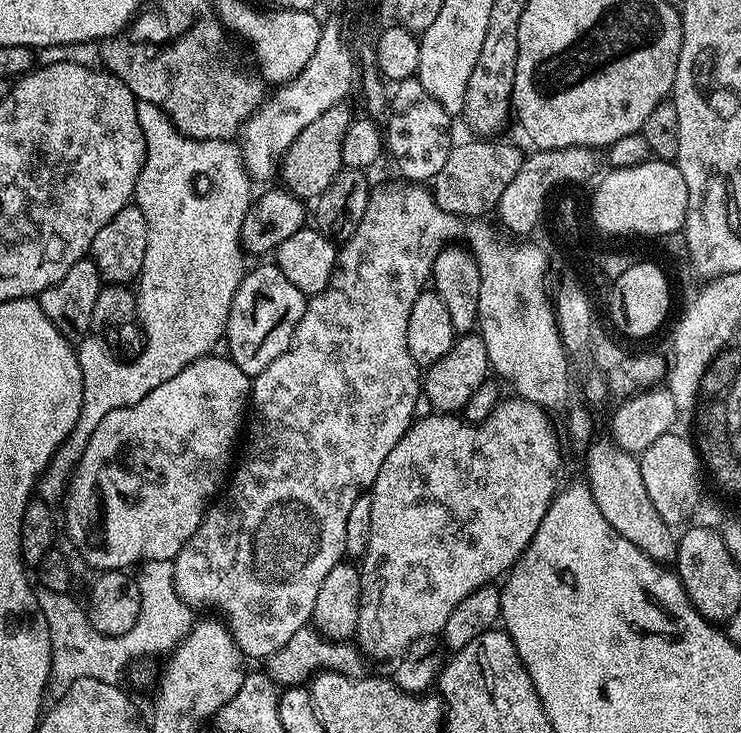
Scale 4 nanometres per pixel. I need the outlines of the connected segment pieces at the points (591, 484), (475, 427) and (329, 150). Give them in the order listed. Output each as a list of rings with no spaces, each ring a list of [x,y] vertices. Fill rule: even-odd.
[[[611,438],[593,439],[587,445],[586,451],[588,451],[586,483],[590,494],[594,494],[594,502],[598,502],[598,510],[602,510],[602,518],[606,518],[606,522],[610,522],[610,526],[614,526],[614,530],[618,530],[622,538],[630,538],[630,542],[634,542],[634,546],[641,548],[652,560],[675,561],[677,537],[662,518],[662,514],[654,510],[650,494],[646,494],[639,459],[633,453],[619,448]]]
[[[519,398],[501,399],[496,409],[480,424],[470,424],[456,414],[424,414],[412,423],[402,434],[402,438],[386,454],[386,462],[382,462],[382,470],[378,470],[378,478],[374,478],[370,489],[370,538],[362,557],[360,569],[360,609],[358,610],[358,626],[355,641],[365,657],[373,660],[395,661],[414,642],[414,638],[435,636],[443,633],[450,614],[454,614],[454,606],[462,602],[462,598],[470,598],[480,588],[499,581],[511,572],[520,555],[528,548],[534,538],[538,526],[542,526],[542,518],[546,518],[546,510],[552,505],[560,480],[560,440],[556,437],[556,428],[545,409],[534,402]]]
[[[347,103],[335,104],[322,114],[322,118],[314,118],[298,138],[294,138],[292,145],[284,152],[284,159],[280,161],[278,176],[283,187],[305,202],[315,201],[316,197],[334,182],[334,174],[338,174],[344,167],[342,162],[342,138],[346,130],[352,125],[354,113],[348,109]]]

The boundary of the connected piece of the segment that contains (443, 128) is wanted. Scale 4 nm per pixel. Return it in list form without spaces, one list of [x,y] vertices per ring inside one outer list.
[[[418,78],[401,80],[391,89],[390,103],[387,105],[386,152],[396,159],[396,168],[408,182],[431,182],[438,170],[446,163],[446,158],[454,146],[451,124],[453,117],[430,94]]]

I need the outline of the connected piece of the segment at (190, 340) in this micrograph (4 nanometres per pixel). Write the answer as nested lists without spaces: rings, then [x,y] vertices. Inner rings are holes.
[[[145,100],[137,103],[136,117],[144,135],[144,165],[136,179],[134,204],[142,210],[148,227],[146,258],[142,262],[138,277],[140,288],[136,292],[136,313],[142,329],[142,347],[138,355],[132,358],[137,360],[129,359],[124,370],[106,367],[100,369],[100,380],[108,384],[104,392],[92,392],[92,388],[88,388],[88,392],[82,390],[80,417],[74,430],[52,455],[52,463],[46,466],[36,481],[35,491],[39,499],[51,506],[63,501],[70,477],[75,473],[76,464],[86,450],[86,442],[90,434],[94,434],[98,422],[106,418],[106,414],[142,402],[150,390],[162,386],[162,382],[170,382],[170,378],[190,366],[190,362],[211,353],[215,342],[225,335],[232,299],[246,271],[246,256],[240,246],[240,231],[242,218],[246,218],[246,210],[254,199],[254,181],[244,168],[239,147],[232,140],[189,140],[172,127],[172,121],[166,112]]]

